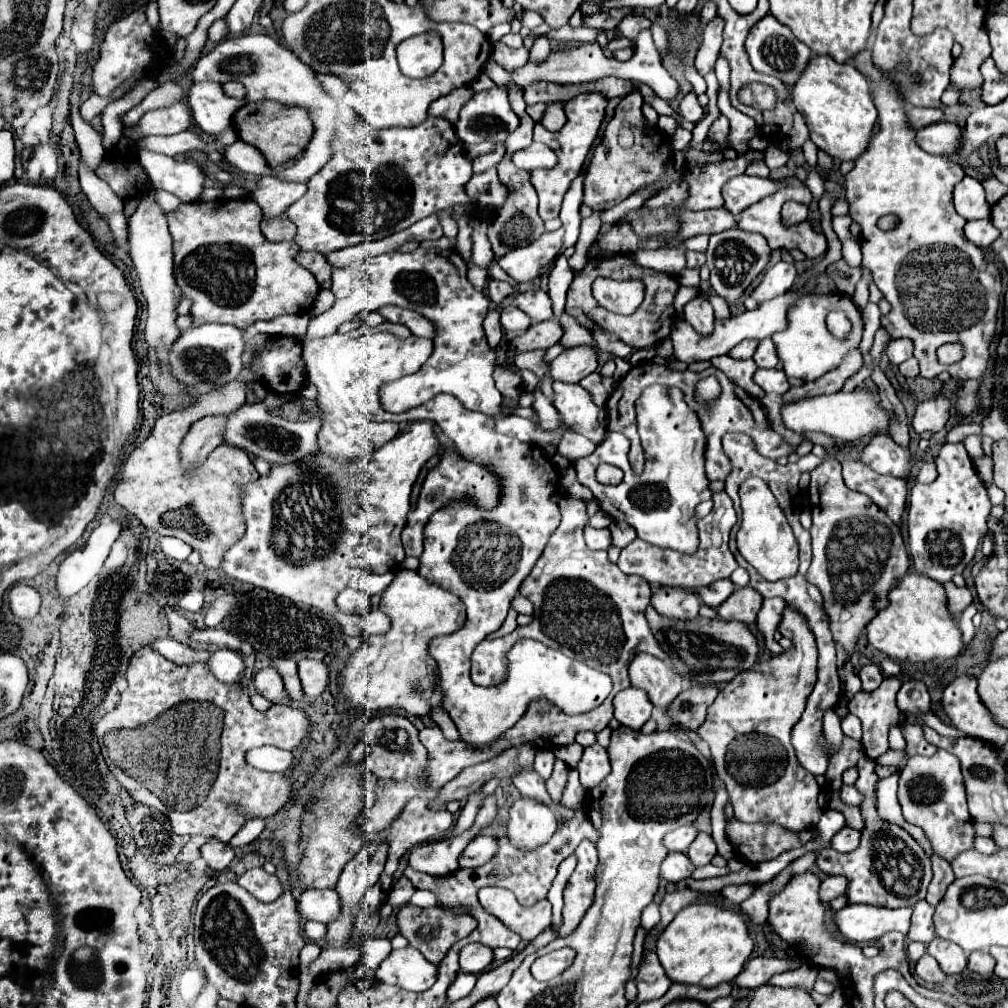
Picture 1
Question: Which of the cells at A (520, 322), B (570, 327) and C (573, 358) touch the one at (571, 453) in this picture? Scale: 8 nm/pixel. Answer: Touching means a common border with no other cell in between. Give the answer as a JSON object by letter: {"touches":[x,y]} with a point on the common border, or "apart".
{"A":"apart","B":"apart","C":"apart"}

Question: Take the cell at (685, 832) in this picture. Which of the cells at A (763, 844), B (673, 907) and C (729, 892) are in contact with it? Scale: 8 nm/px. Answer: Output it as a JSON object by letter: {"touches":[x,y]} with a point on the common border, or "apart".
{"A":"apart","B":"apart","C":"apart"}

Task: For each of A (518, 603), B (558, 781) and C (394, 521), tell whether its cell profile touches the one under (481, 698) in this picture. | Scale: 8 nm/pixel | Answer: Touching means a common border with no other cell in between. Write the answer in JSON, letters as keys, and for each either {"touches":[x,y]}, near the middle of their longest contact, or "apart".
{"A":{"touches":[512,599]},"B":"apart","C":{"touches":[423,420]}}

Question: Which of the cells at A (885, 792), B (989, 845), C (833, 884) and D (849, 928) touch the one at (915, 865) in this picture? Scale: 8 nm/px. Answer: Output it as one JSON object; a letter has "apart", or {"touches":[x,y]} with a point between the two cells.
{"A":{"touches":[896,823]},"B":"apart","C":{"touches":[845,877]},"D":{"touches":[879,906]}}

